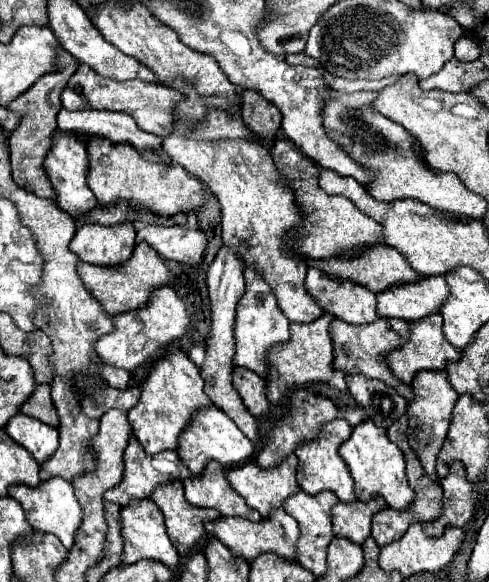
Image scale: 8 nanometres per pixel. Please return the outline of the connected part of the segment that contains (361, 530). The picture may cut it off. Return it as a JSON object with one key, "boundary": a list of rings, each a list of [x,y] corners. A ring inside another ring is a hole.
{"boundary":[[[374,498],[368,502],[356,500],[350,504],[336,504],[336,508],[332,508],[334,534],[338,538],[348,538],[350,542],[362,546],[364,540],[370,536],[372,516],[384,508],[388,508],[388,504],[382,498]]]}

